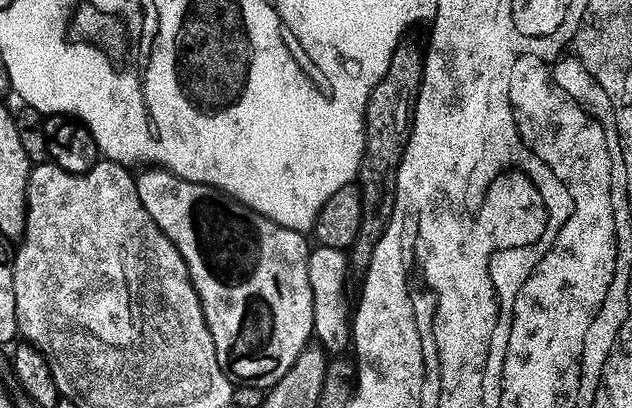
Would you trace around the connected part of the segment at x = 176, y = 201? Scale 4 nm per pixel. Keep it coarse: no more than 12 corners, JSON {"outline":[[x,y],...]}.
{"outline":[[165,168],[136,193],[218,366],[267,390],[314,336],[310,244]]}

